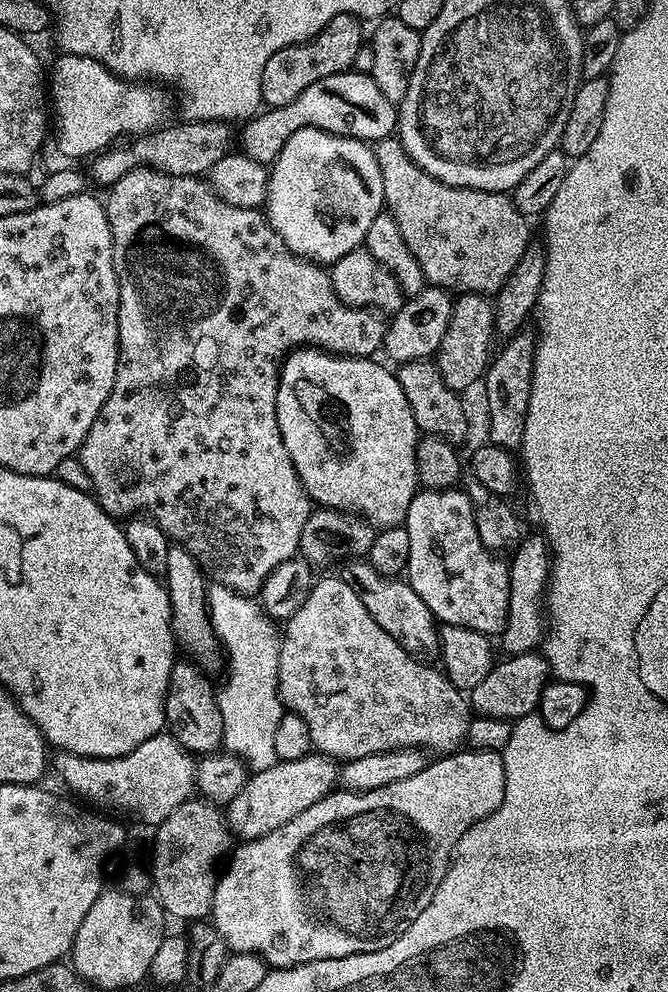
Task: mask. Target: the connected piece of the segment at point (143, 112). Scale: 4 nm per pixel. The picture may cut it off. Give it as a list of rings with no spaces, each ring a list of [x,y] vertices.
[[[60,56],[56,65],[50,68],[50,116],[54,121],[54,140],[56,148],[72,160],[83,156],[95,157],[97,154],[113,147],[119,136],[135,138],[148,132],[155,132],[169,123],[168,115],[172,112],[172,100],[160,86],[148,82],[133,82],[116,76],[102,62],[94,58],[75,58]]]

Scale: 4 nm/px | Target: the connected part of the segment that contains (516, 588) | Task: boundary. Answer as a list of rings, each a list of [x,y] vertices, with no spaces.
[[[525,535],[515,545],[508,577],[510,578],[510,606],[508,607],[508,621],[504,631],[498,637],[505,653],[533,651],[543,641],[546,635],[546,589],[548,587],[548,573],[550,571],[550,553],[548,542],[543,535]]]

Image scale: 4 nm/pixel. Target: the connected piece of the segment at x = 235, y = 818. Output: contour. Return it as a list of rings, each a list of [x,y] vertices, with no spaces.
[[[309,754],[302,758],[293,760],[281,760],[270,770],[261,772],[252,772],[247,782],[234,794],[232,801],[226,805],[226,822],[230,827],[232,834],[241,841],[256,840],[260,836],[270,834],[270,830],[278,830],[278,826],[286,826],[290,818],[302,814],[302,810],[310,810],[314,802],[318,802],[323,796],[327,796],[333,791],[338,782],[338,764],[337,761],[319,754]]]

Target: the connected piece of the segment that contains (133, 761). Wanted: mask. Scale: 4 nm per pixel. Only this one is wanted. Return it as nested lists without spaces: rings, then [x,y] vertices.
[[[171,734],[146,738],[146,742],[142,742],[142,746],[134,746],[130,754],[110,758],[75,756],[72,752],[57,751],[51,757],[50,764],[53,769],[56,767],[57,774],[64,779],[65,786],[69,788],[67,791],[85,805],[104,814],[115,814],[125,821],[141,820],[149,826],[161,824],[166,817],[174,814],[174,810],[178,810],[178,806],[182,806],[193,795],[196,786],[196,760],[193,753],[187,752]]]

